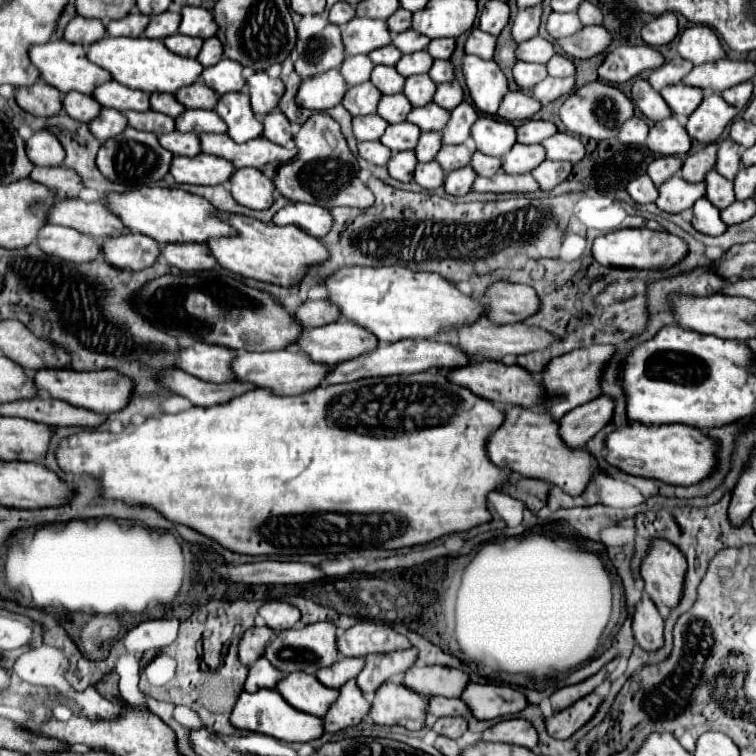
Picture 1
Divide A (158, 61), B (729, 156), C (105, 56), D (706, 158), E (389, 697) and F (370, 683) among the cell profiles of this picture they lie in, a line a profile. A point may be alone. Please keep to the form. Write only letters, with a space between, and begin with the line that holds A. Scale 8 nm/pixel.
A C
B
D
E
F

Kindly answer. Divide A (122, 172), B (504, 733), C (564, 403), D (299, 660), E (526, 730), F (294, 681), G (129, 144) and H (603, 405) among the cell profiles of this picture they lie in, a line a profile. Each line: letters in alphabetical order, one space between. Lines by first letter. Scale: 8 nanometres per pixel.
A G
B E
C
D
F
H

